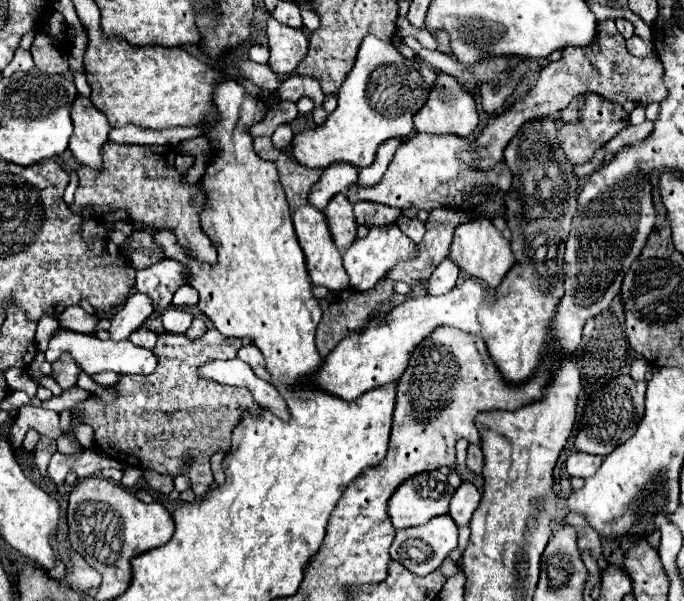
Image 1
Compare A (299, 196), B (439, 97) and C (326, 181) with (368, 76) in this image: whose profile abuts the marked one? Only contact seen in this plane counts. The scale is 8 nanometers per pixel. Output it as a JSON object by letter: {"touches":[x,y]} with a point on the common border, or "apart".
{"A":{"touches":[302,163]},"B":{"touches":[424,103]},"C":{"touches":[342,162]}}

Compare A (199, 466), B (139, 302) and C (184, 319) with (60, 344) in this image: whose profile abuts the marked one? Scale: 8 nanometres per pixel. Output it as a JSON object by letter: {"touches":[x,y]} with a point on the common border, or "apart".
{"A":{"touches":[145,374]},"B":{"touches":[118,341]},"C":"apart"}

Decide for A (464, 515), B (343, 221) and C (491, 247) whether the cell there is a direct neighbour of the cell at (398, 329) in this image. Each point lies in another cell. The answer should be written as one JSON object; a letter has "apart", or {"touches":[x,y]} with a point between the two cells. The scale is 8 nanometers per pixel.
{"A":"apart","B":"apart","C":{"touches":[480,283]}}

